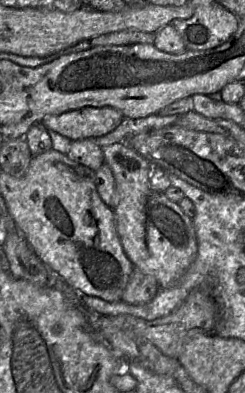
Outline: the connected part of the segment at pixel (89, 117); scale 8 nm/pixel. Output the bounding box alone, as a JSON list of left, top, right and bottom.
[39,107,124,141]

